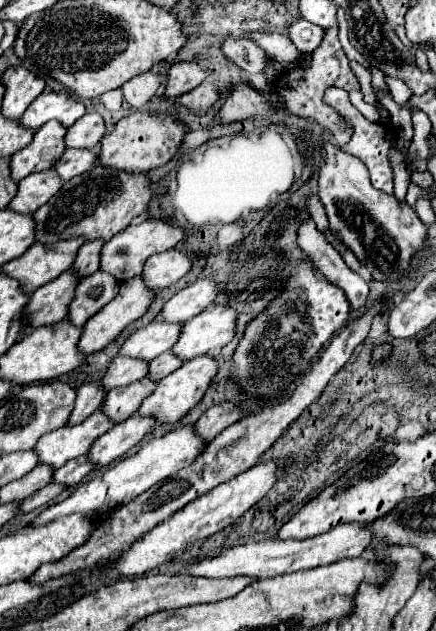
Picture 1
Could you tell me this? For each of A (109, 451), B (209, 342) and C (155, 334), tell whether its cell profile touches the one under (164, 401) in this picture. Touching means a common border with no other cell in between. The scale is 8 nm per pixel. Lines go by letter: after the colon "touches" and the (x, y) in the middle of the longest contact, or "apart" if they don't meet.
A: touches (149, 415)
B: touches (195, 357)
C: apart

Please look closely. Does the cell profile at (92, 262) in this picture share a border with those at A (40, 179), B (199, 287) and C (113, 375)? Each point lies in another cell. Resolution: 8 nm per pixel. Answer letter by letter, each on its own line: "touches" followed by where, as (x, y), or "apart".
A: apart
B: apart
C: apart

